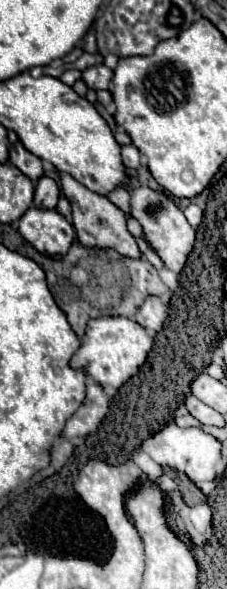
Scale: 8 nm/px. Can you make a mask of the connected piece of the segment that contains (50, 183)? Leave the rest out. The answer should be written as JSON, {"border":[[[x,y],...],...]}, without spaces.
{"border":[[[41,176],[35,188],[35,206],[37,208],[55,208],[59,200],[59,186],[53,178]]]}

